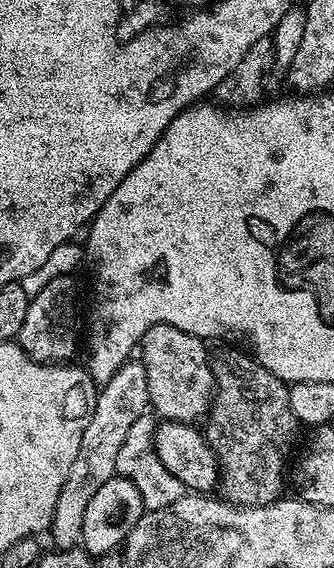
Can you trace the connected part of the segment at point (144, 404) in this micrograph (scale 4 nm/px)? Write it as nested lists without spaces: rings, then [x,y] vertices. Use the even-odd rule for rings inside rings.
[[[128,361],[113,373],[108,383],[98,388],[91,408],[91,417],[88,419],[77,457],[73,461],[73,469],[69,469],[69,477],[57,497],[55,512],[51,518],[49,536],[56,548],[80,546],[82,526],[84,524],[85,509],[94,493],[105,481],[115,475],[115,458],[117,449],[121,449],[121,441],[125,441],[125,433],[129,433],[129,425],[141,417],[150,404],[149,381],[145,377],[142,362]]]

